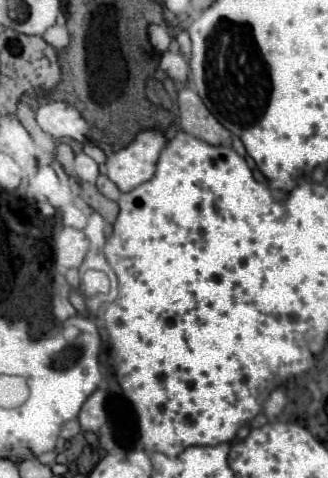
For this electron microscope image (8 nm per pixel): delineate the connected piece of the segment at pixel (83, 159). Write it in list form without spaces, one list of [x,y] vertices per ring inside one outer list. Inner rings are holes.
[[[79,152],[75,156],[75,174],[85,182],[95,182],[99,176],[97,162],[93,158],[89,158],[85,152]]]

